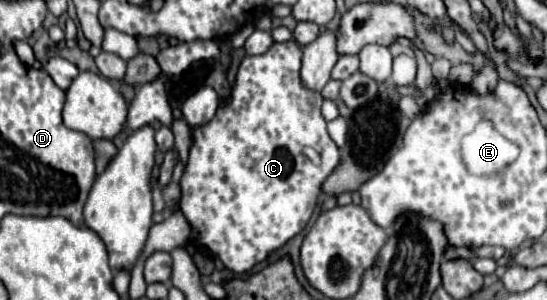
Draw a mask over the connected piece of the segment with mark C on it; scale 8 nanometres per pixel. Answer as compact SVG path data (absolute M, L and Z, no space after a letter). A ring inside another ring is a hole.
M295 40L275 42L259 56L245 56L235 78L231 102L221 106L209 124L193 132L195 142L181 178L181 212L193 232L199 234L199 242L237 274L251 270L269 252L281 248L305 228L315 210L323 180L339 164L339 148L329 138L327 122L321 116L323 96L301 84L299 68L301 48ZM305 148L313 148L321 160L313 162L305 154Z

